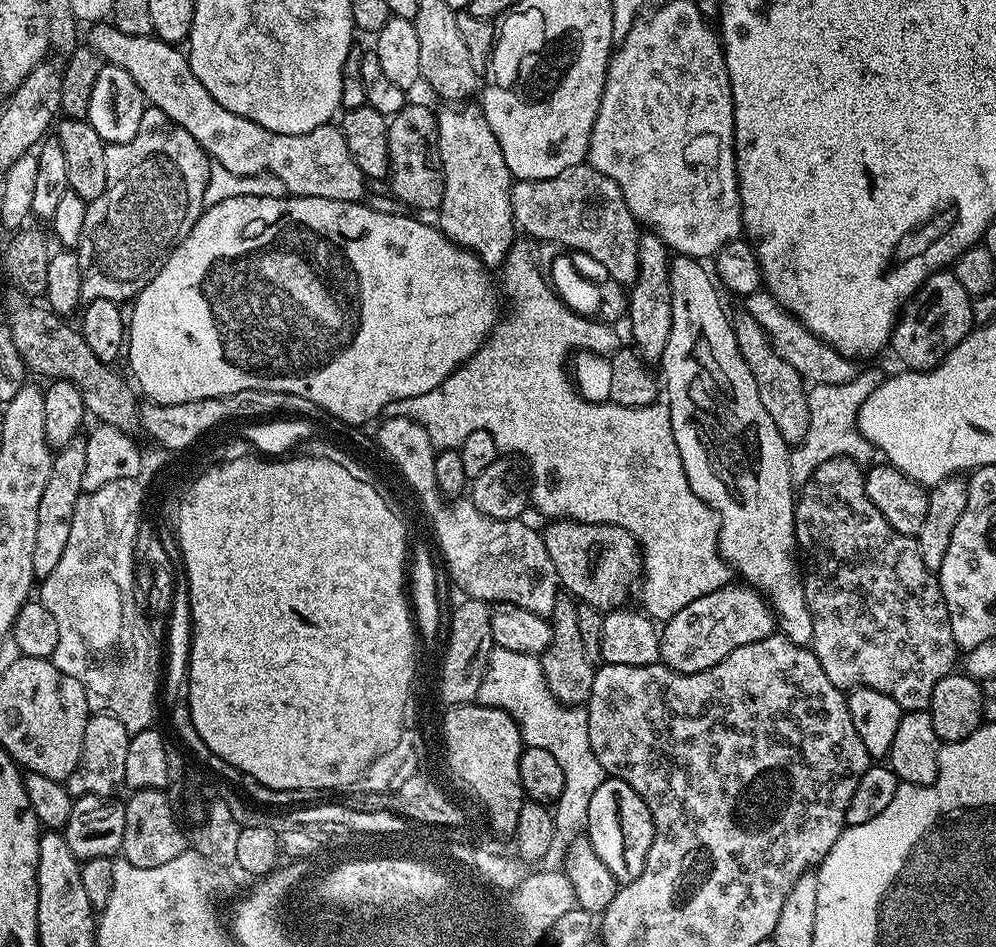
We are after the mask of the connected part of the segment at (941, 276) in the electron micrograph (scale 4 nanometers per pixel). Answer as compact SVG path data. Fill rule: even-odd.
M941 270L926 278L915 296L904 305L890 341L890 352L901 360L908 370L927 370L936 367L948 357L950 350L961 344L973 331L971 304L966 286L958 282L955 271Z

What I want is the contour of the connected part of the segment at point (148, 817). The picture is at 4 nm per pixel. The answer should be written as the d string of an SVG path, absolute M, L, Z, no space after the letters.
M141 788L129 796L132 797L123 801L126 814L126 834L122 834L120 847L123 859L134 862L134 866L162 866L162 862L171 862L178 854L189 851L188 837L161 789Z

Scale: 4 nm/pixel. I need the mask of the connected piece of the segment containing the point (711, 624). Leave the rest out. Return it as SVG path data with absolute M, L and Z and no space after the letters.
M730 582L725 588L714 590L714 594L694 598L690 606L682 606L678 614L663 621L659 629L659 663L682 674L710 670L710 666L718 666L738 646L750 646L750 642L773 635L777 628L775 612L755 588L743 582Z

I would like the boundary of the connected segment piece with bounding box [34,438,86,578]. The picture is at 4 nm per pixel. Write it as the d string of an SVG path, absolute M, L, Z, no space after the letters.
M83 439L71 440L52 457L50 478L46 490L42 490L42 502L38 502L38 527L34 534L34 574L37 578L49 576L62 559L66 542L70 539L70 522L74 518L74 506L83 493L82 474L86 473L86 446Z

